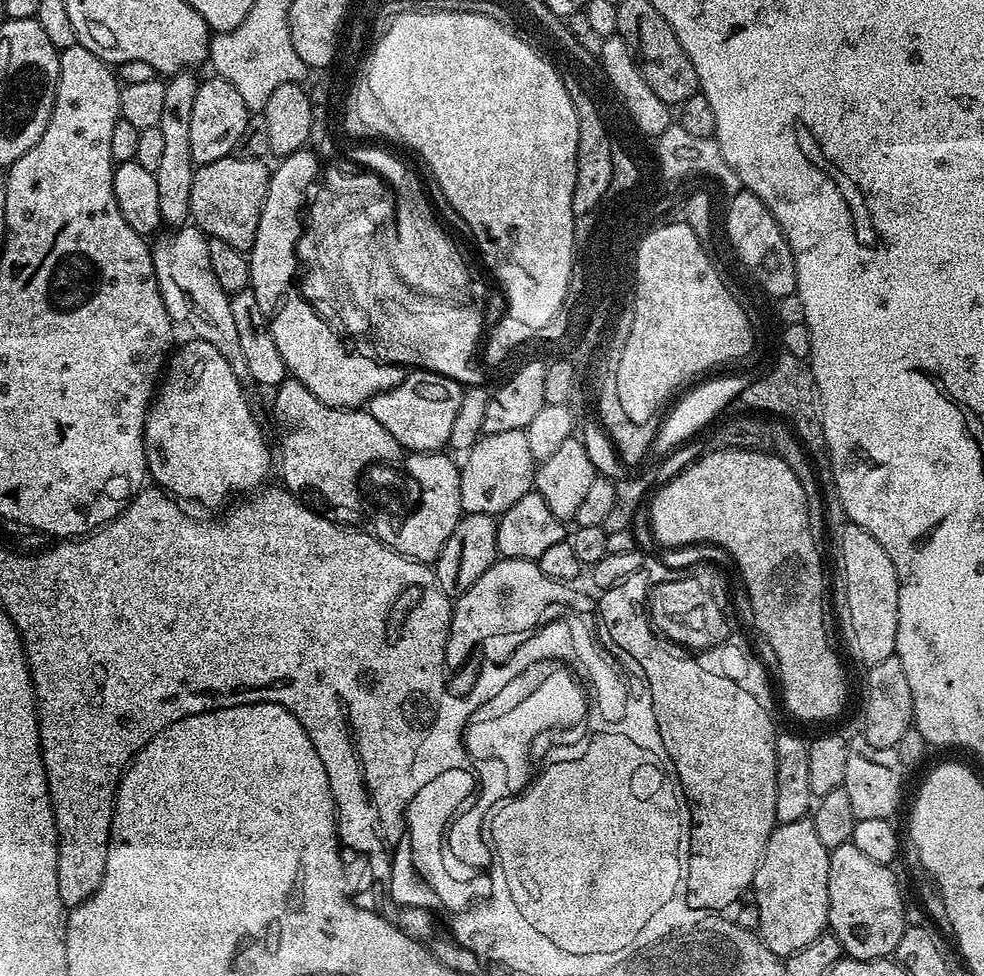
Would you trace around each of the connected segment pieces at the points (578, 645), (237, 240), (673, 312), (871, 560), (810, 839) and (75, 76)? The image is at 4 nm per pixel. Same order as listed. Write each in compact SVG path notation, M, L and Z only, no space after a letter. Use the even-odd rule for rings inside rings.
M497 559L496 563L490 566L490 570L486 570L486 574L482 574L482 578L478 578L478 582L470 586L470 590L455 597L452 616L458 616L450 622L449 632L454 632L454 648L464 640L474 642L474 638L480 636L478 628L472 626L472 622L478 622L478 616L490 616L490 630L500 634L514 634L514 638L518 640L518 648L530 642L532 638L540 636L550 626L564 626L572 636L574 653L584 656L592 652L590 646L584 642L586 636L598 636L593 597L591 600L590 597L575 592L567 583L546 578L546 574L542 574L540 565L535 560ZM470 616L474 618L470 620Z
M239 154L199 165L193 171L190 186L190 216L195 227L205 236L221 239L243 254L251 250L258 234L258 218L266 202L270 175L266 165L264 160L251 160Z
M664 222L657 236L647 236L644 245L638 246L636 250L638 276L635 278L633 326L616 368L617 398L626 410L630 422L647 422L652 415L661 411L660 407L672 395L671 400L685 387L683 384L687 380L692 382L703 377L707 368L740 360L752 348L752 324L748 321L743 306L724 285L719 270L715 268L713 257L702 259L701 252L694 246L694 237L686 234L687 229L688 225L671 228Z
M844 522L836 540L836 564L840 567L840 600L844 603L844 621L840 628L848 643L848 652L863 666L886 662L896 654L898 638L898 574L890 554L862 526Z
M811 819L798 822L777 823L770 838L766 842L764 857L752 880L752 888L756 896L754 903L760 911L759 937L774 955L787 958L798 950L810 946L814 938L825 935L828 928L828 854L830 849L822 846L818 838L818 830L814 830Z
M75 44L60 52L60 65L58 66L58 86L54 94L54 106L48 119L48 125L45 132L111 132L113 133L114 124L120 120L120 89L122 85L118 79L117 73L102 58L90 54L90 50L83 48L81 44Z

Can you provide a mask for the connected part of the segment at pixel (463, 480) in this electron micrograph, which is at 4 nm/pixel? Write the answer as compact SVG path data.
M506 430L502 434L485 434L467 453L460 470L460 489L464 512L486 514L496 518L510 510L518 498L534 488L534 461L523 430Z

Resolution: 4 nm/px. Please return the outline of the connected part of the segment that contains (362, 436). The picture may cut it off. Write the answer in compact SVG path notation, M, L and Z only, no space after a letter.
M288 378L275 389L276 401L272 404L272 412L276 415L276 428L280 431L280 452L278 448L278 472L284 475L282 480L283 487L287 488L293 496L304 501L305 504L316 509L317 512L328 517L329 520L335 520L345 526L352 520L356 520L356 508L352 508L352 476L356 476L356 468L360 468L360 464L364 464L364 460L380 460L383 464L396 464L399 456L402 455L400 444L394 438L394 434L390 434L390 430L386 430L386 426L382 426L382 422L378 422L378 418L374 418L367 410L360 408L331 408L322 402L318 402L318 398L314 398L314 394L310 394L310 390L306 390L306 386L302 386L302 382Z

